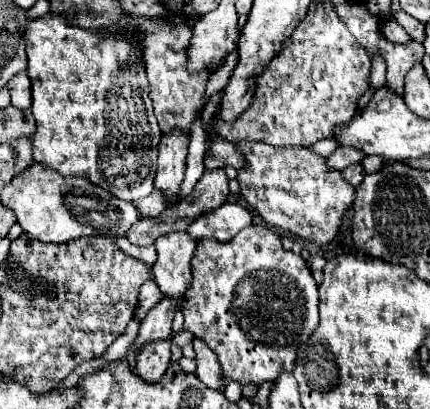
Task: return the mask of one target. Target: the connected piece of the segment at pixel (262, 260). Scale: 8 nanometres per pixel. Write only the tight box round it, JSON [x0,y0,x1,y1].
[183,226,319,382]

